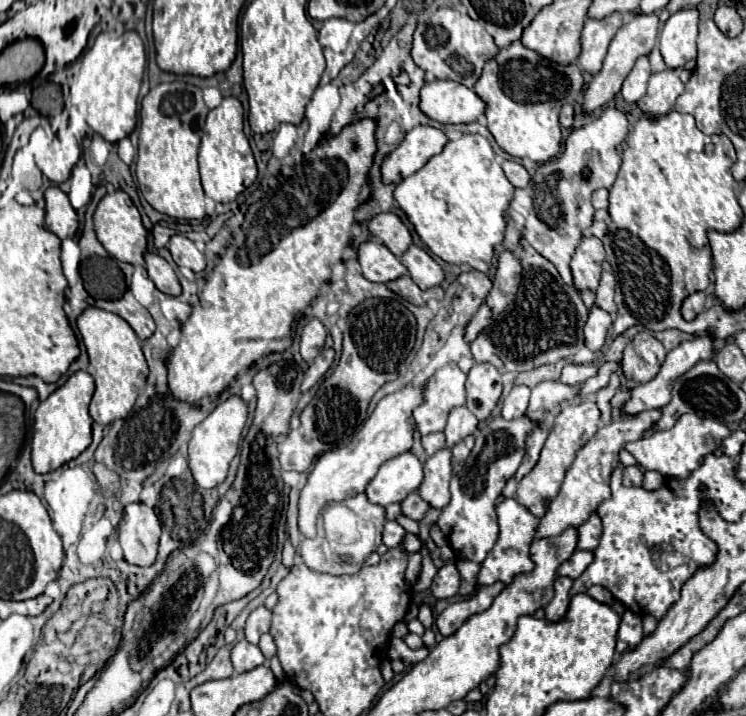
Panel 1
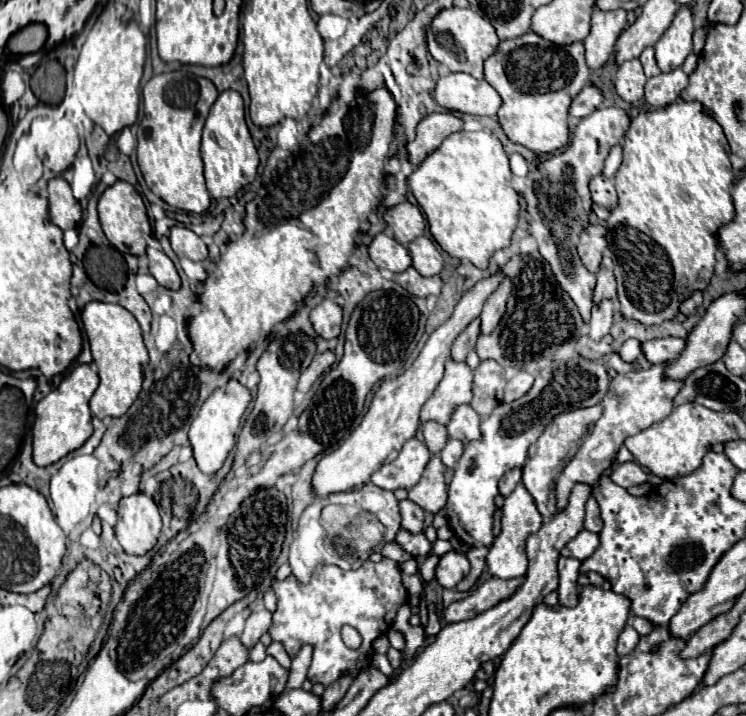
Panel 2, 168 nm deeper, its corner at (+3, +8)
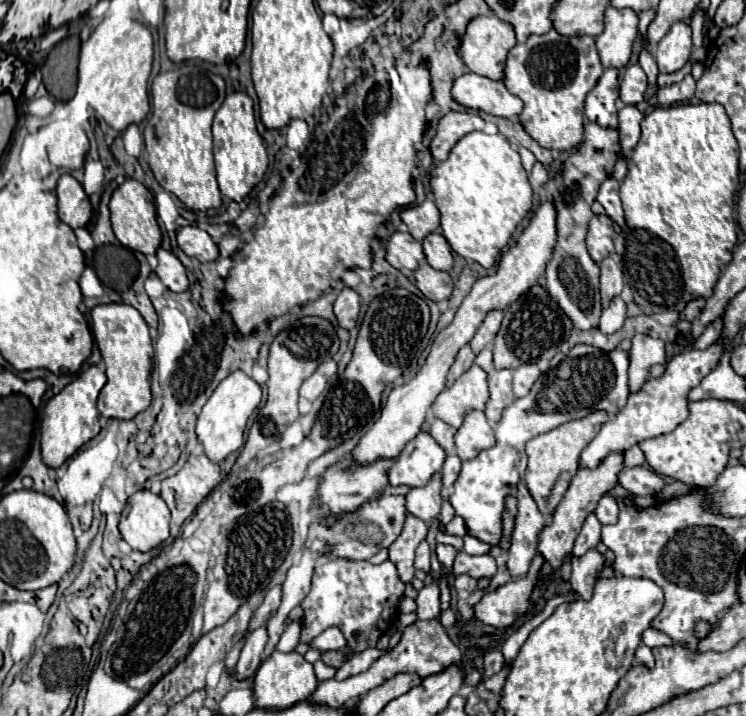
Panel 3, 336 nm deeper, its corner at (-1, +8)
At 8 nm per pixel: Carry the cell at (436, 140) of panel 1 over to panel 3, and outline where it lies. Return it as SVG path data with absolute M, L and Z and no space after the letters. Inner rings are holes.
M448 112L440 124L438 124L438 132L430 144L430 152L434 156L434 160L442 162L448 158L450 150L454 148L454 144L474 132L474 130L482 130L484 128L484 120L480 114L470 114L470 112Z

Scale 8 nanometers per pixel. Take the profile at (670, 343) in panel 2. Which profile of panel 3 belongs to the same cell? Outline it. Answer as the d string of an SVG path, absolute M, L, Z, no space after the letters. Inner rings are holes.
M718 318L718 320L716 320L716 322L712 322L712 324L704 330L704 334L696 340L696 348L704 350L704 348L712 346L714 342L718 342L718 340L720 340L722 332L724 332L724 320L722 320L722 318Z

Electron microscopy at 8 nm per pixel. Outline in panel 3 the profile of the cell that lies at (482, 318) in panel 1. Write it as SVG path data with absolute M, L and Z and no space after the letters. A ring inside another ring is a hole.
M466 344L460 352L458 352L458 356L456 356L456 362L450 366L450 372L448 372L448 380L446 380L446 386L452 386L470 366L474 364L474 352L472 352L472 348Z

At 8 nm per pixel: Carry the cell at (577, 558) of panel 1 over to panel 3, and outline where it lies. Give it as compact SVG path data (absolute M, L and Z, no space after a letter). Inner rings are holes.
M590 514L586 518L578 538L576 538L572 554L574 556L584 556L590 548L596 548L596 544L600 542L600 528L602 528L602 524L596 520L596 514Z

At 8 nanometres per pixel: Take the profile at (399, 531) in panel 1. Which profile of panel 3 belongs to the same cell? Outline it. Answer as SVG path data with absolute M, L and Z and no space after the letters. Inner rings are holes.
M438 544L436 546L436 554L438 554L438 560L446 566L446 568L450 568L452 566L452 562L454 562L454 558L456 558L456 554L458 554L460 550L456 550L454 546L448 546L448 544Z

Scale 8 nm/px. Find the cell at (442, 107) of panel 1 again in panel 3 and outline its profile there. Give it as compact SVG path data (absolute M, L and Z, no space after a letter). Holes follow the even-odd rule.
M474 72L462 74L454 82L452 96L454 96L456 102L460 102L466 108L474 108L474 110L494 114L494 116L500 116L500 118L516 118L522 112L522 100L518 96L514 96L512 92L508 92L508 88L504 86L502 80L488 80L486 76L480 76L480 74L474 74Z

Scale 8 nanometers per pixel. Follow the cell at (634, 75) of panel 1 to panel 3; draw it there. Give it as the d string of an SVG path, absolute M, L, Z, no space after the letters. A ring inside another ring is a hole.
M638 64L628 66L624 72L624 80L620 84L620 100L624 104L640 104L644 100L646 88L648 88L648 80L644 70Z

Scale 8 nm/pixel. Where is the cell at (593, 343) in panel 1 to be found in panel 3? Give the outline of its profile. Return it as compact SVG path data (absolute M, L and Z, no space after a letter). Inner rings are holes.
M616 296L616 300L612 300L612 304L602 312L600 330L604 334L614 334L622 328L624 320L626 320L626 304L620 296Z

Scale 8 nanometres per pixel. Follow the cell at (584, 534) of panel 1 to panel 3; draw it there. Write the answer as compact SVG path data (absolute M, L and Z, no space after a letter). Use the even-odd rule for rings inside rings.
M606 494L600 498L598 508L596 508L596 516L598 516L600 524L614 524L618 520L618 512L620 512L620 506L618 506L616 496Z

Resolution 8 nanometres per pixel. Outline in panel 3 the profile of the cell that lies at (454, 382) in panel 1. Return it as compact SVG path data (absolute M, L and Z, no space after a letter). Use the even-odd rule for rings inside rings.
M480 366L464 372L452 388L446 388L436 398L432 410L436 418L460 428L464 416L472 410L484 410L488 402L488 374Z

